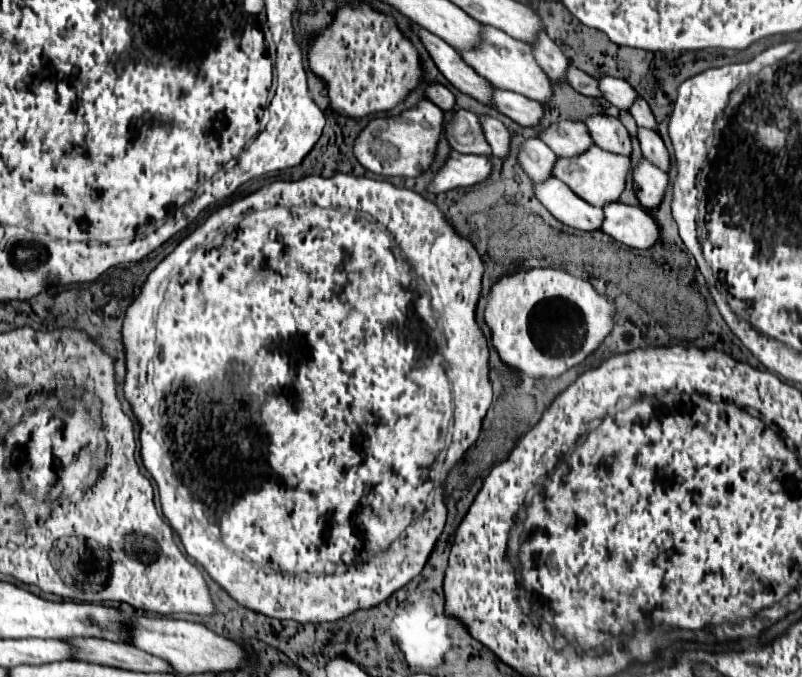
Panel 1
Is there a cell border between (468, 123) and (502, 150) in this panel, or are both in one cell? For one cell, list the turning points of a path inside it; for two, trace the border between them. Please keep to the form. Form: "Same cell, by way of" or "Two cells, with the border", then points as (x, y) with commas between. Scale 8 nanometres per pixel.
Two cells, with the border (476, 114), (478, 120), (480, 121), (482, 132), (484, 133), (484, 136), (486, 137), (488, 144), (490, 145), (491, 153)

